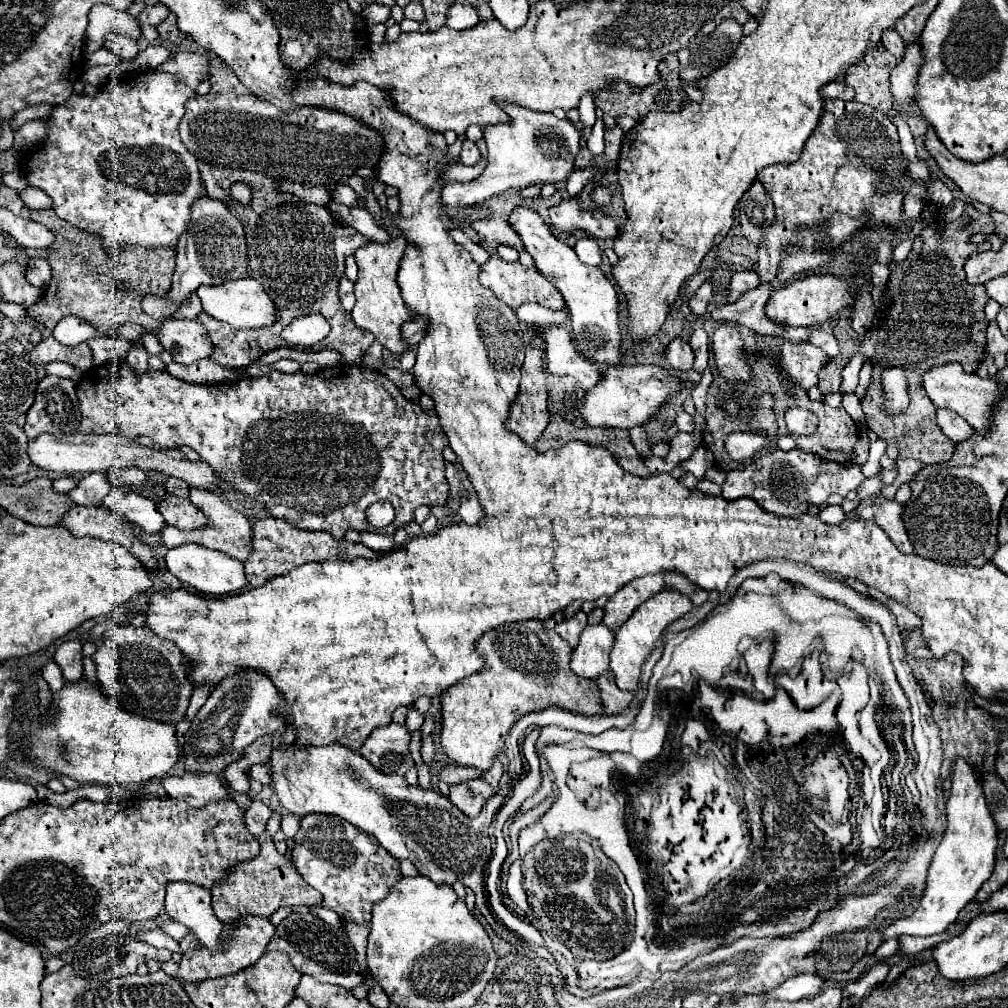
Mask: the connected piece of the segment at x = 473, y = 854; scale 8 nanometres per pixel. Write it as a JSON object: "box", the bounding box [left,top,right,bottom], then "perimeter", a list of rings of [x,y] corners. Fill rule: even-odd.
{"box":[266,688,646,898],"perimeter":[[[638,688],[636,700],[624,714],[612,714],[612,716],[582,716],[582,714],[572,714],[568,710],[560,708],[548,708],[540,712],[526,714],[520,718],[512,734],[508,736],[506,742],[506,758],[510,772],[506,772],[500,780],[500,790],[490,798],[480,816],[468,818],[462,814],[448,798],[434,790],[422,790],[416,786],[410,786],[404,776],[388,776],[376,770],[364,756],[358,752],[340,746],[340,744],[330,744],[330,746],[290,746],[290,752],[280,752],[274,750],[270,760],[266,762],[270,768],[270,778],[272,778],[272,790],[276,792],[280,804],[294,816],[302,818],[312,812],[320,814],[336,814],[356,828],[370,832],[376,836],[380,846],[384,846],[394,858],[398,860],[412,860],[422,876],[428,876],[432,882],[446,882],[454,884],[456,876],[464,882],[464,886],[472,888],[476,898],[486,898],[486,870],[492,864],[492,842],[494,838],[490,836],[490,826],[494,814],[500,810],[500,806],[506,802],[512,782],[522,774],[522,752],[520,752],[520,742],[526,736],[526,730],[538,726],[550,726],[550,724],[560,724],[564,728],[578,728],[582,734],[602,734],[610,728],[630,728],[634,726],[634,720],[640,712],[642,700],[646,698],[646,688]]]}

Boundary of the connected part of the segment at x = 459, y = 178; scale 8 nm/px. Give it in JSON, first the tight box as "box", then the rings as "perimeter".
{"box":[440,158,486,182],"perimeter":[[[482,158],[482,162],[478,162],[478,164],[472,166],[472,168],[460,163],[450,164],[447,171],[440,176],[440,182],[468,182],[468,180],[472,180],[472,178],[478,178],[478,176],[484,172],[484,166],[486,166],[486,160],[484,160],[484,158]]]}

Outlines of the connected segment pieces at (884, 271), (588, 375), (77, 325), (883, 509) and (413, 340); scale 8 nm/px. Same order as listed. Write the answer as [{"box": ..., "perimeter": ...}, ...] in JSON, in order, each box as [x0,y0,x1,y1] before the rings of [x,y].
[{"box":[870,262,890,286],"perimeter":[[[875,262],[871,267],[870,280],[873,281],[874,286],[886,285],[888,282],[890,269],[888,265]]]},{"box":[530,326,604,390],"perimeter":[[[530,326],[534,334],[544,338],[544,344],[548,346],[548,358],[546,366],[550,374],[556,376],[574,376],[580,380],[580,388],[590,390],[596,384],[604,380],[604,374],[586,358],[576,354],[574,344],[570,342],[570,330],[562,326]]]},{"box":[52,316,104,346],"perimeter":[[[66,316],[62,318],[52,336],[60,342],[60,344],[66,344],[66,346],[76,346],[80,342],[88,342],[92,336],[102,336],[104,332],[102,330],[96,330],[94,324],[86,322],[86,320],[80,320],[76,316]]]},{"box":[856,498,914,554],"perimeter":[[[868,498],[868,500],[862,500],[856,510],[860,510],[858,514],[862,518],[876,522],[888,534],[888,538],[896,544],[896,548],[900,548],[904,554],[914,552],[912,542],[908,540],[908,534],[904,528],[902,504],[894,500],[884,500],[884,498]]]},{"box":[402,318,428,346],"perimeter":[[[426,318],[408,320],[408,322],[404,322],[404,326],[402,326],[404,340],[408,340],[412,346],[416,346],[416,344],[424,338],[426,332],[428,332],[428,320],[426,320]]]}]

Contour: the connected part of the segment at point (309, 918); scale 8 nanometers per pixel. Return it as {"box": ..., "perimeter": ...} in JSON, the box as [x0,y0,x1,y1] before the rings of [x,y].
{"box":[266,912,362,990],"perimeter":[[[292,912],[288,918],[284,918],[278,924],[276,934],[272,936],[266,950],[278,950],[278,952],[288,954],[292,966],[298,972],[308,974],[308,976],[316,978],[318,982],[338,984],[338,986],[344,986],[346,990],[352,990],[362,982],[362,974],[360,974],[358,962],[356,962],[356,950],[350,944],[346,932],[342,928],[328,926],[326,922],[322,922],[320,918],[316,918],[310,912],[308,914]]]}

